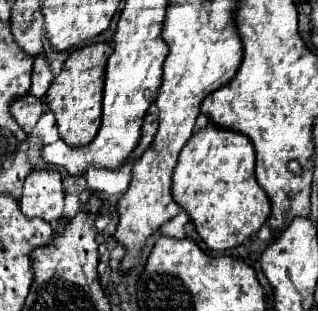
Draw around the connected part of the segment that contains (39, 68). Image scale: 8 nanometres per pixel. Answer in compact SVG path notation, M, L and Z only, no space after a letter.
M40 54L34 60L34 68L32 68L32 86L28 90L28 94L32 94L34 98L42 98L46 94L46 90L50 88L52 82L52 72L50 66L46 64L46 58Z

